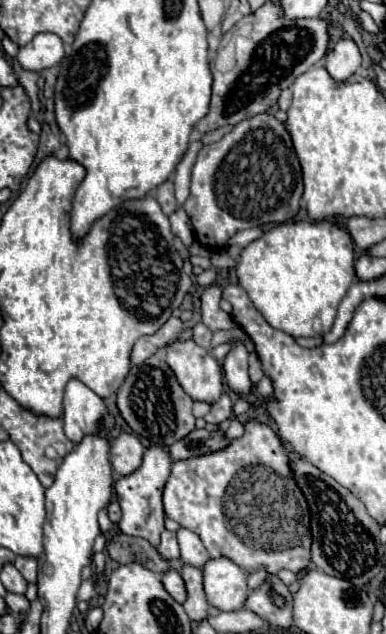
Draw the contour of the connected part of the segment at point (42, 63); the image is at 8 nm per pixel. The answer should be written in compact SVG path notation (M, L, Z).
M41 32L19 50L17 60L25 70L39 72L59 64L63 54L63 40L53 32Z

